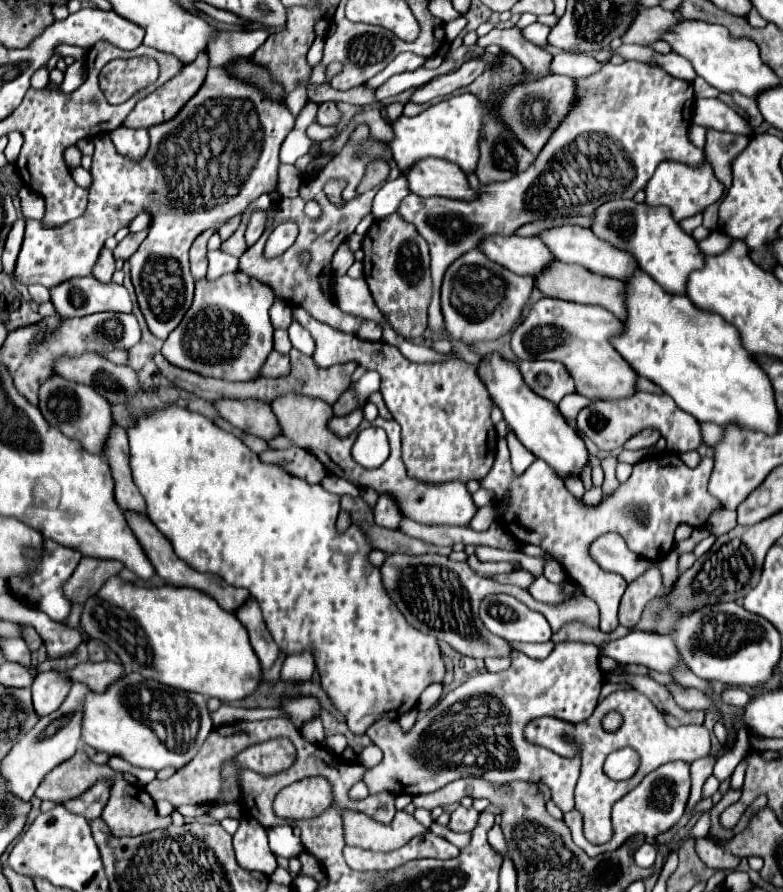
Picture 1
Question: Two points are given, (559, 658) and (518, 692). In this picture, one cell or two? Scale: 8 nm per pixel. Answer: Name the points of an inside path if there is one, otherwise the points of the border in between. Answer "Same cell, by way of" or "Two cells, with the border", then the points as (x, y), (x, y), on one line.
Same cell, by way of (537, 675)

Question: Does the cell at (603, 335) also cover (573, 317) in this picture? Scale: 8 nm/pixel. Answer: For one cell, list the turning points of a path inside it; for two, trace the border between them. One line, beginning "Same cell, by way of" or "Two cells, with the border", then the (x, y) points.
Same cell, by way of (588, 328)

